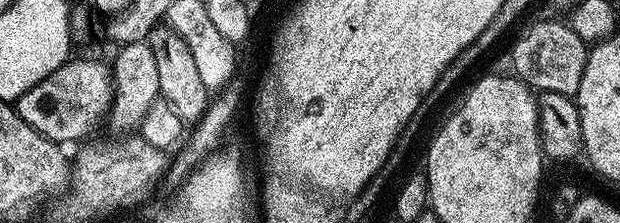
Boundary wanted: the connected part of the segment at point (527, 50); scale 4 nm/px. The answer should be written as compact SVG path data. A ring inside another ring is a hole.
M563 19L540 20L537 24L530 25L517 38L516 45L512 48L511 71L537 93L553 92L554 94L575 97L578 86L582 82L582 70L586 70L588 50L589 45L585 44L582 38L578 38L578 34L574 34L574 30Z

